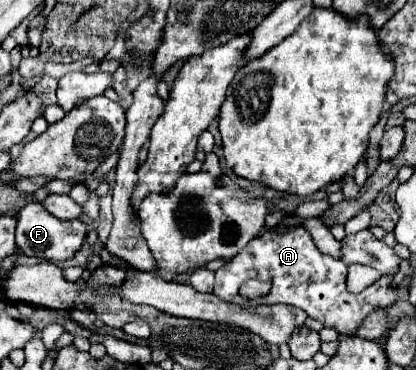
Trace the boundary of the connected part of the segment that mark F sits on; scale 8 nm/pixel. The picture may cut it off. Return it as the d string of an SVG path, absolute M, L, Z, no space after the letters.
M33 200L17 212L17 248L25 256L37 256L43 260L67 260L73 258L85 240L85 224L81 220L59 220Z

